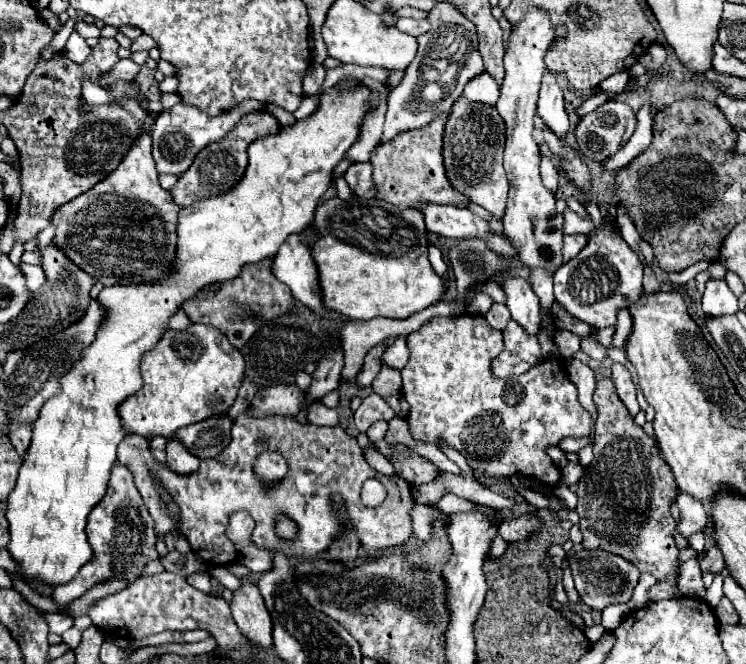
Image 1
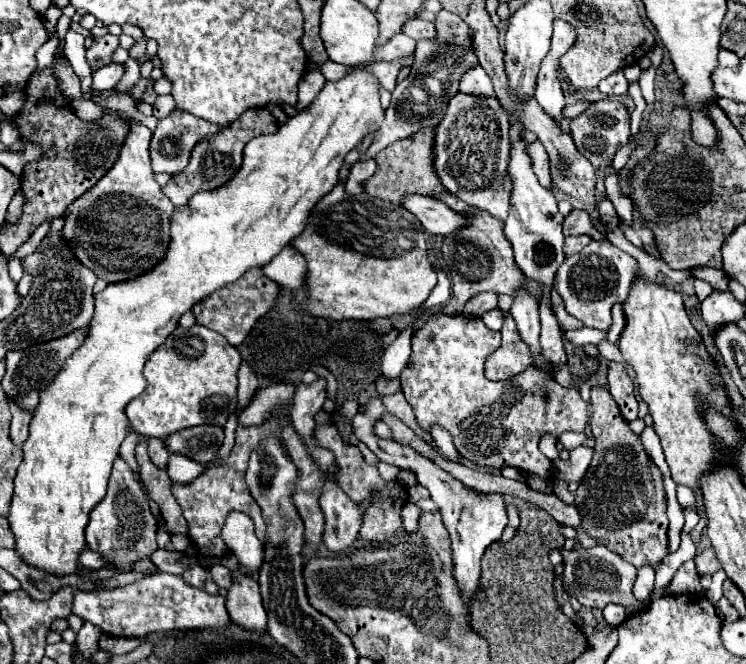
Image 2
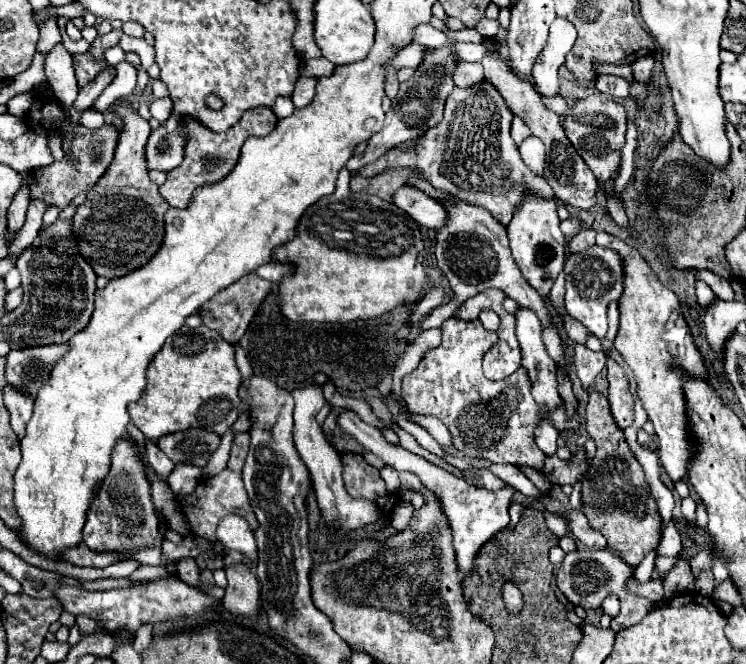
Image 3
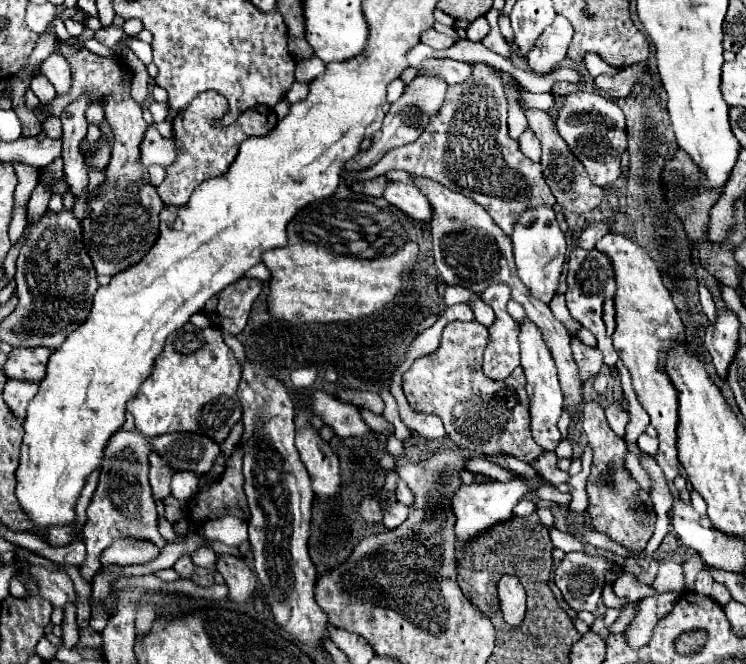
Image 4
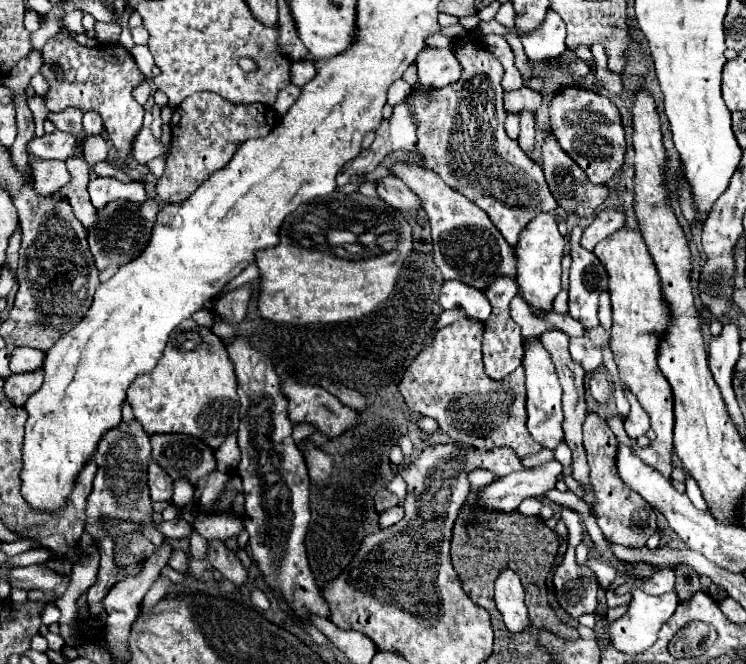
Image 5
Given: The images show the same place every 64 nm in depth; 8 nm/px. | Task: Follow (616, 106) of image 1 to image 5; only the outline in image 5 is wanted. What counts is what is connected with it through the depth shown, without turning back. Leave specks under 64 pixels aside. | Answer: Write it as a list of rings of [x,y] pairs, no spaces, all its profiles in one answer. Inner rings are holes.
[[[566,88],[556,94],[550,106],[552,134],[574,162],[588,174],[592,184],[610,182],[624,164],[626,140],[620,110],[604,96],[580,88]]]

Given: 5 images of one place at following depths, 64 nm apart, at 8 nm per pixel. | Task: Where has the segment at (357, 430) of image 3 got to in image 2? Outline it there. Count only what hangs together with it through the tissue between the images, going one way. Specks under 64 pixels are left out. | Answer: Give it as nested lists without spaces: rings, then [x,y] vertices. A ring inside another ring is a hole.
[[[370,398],[364,404],[364,412],[358,412],[354,416],[354,420],[352,420],[354,434],[358,436],[358,440],[362,440],[378,456],[378,460],[384,460],[384,462],[388,462],[392,466],[398,466],[402,470],[414,470],[418,474],[418,482],[430,490],[432,500],[442,510],[444,526],[450,532],[452,550],[454,550],[454,570],[452,570],[452,574],[454,574],[454,580],[456,580],[456,584],[460,588],[460,596],[462,596],[464,608],[468,610],[472,600],[474,600],[474,596],[476,596],[476,592],[480,590],[480,560],[482,560],[484,552],[488,550],[488,546],[502,536],[502,530],[508,524],[504,498],[502,498],[502,494],[466,492],[460,480],[452,478],[448,472],[444,472],[442,468],[432,464],[428,458],[416,454],[412,448],[400,446],[400,444],[396,444],[392,440],[382,440],[378,436],[374,436],[372,434],[372,426],[384,414],[386,414],[386,408],[384,408],[382,400],[380,398]]]

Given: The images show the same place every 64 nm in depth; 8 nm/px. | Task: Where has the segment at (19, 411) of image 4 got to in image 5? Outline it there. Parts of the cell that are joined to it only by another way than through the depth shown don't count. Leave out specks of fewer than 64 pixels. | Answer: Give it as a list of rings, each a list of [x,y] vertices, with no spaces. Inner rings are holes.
[[[32,372],[32,374],[12,374],[6,378],[6,396],[12,396],[14,406],[24,406],[26,400],[42,386],[44,372]]]

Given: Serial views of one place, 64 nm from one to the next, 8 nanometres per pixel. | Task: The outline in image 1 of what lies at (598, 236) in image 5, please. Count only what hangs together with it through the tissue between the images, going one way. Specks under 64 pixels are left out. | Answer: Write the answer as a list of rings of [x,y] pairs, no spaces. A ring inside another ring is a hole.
[[[566,234],[564,236],[564,246],[562,246],[564,262],[572,260],[572,256],[576,256],[584,248],[586,242],[588,242],[588,236],[584,236],[584,234]]]

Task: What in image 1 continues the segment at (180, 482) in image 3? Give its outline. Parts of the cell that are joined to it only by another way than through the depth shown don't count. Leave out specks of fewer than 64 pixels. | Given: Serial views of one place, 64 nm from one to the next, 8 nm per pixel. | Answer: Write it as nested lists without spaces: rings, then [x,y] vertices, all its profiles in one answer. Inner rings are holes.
[[[170,438],[168,446],[166,446],[166,464],[178,472],[178,474],[190,474],[198,468],[200,460],[196,460],[196,456],[192,456],[188,450],[184,450],[184,444],[180,444],[178,440]]]

